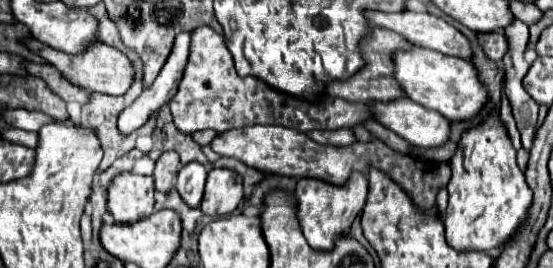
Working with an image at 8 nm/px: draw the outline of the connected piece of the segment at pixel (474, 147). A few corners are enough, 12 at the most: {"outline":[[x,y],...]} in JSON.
{"outline":[[500,116],[450,164],[448,244],[502,248],[532,192]]}

